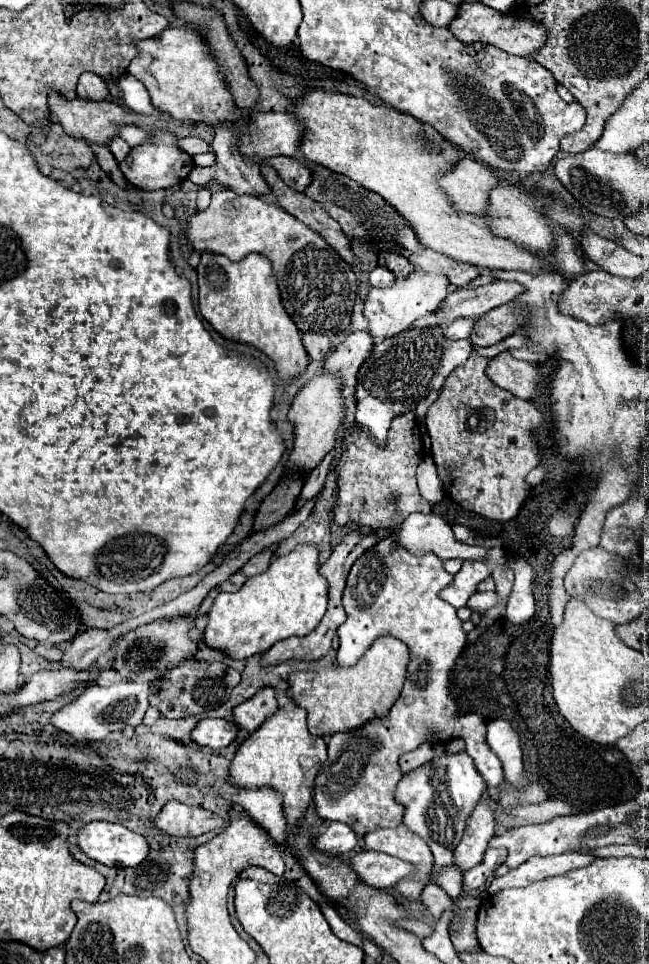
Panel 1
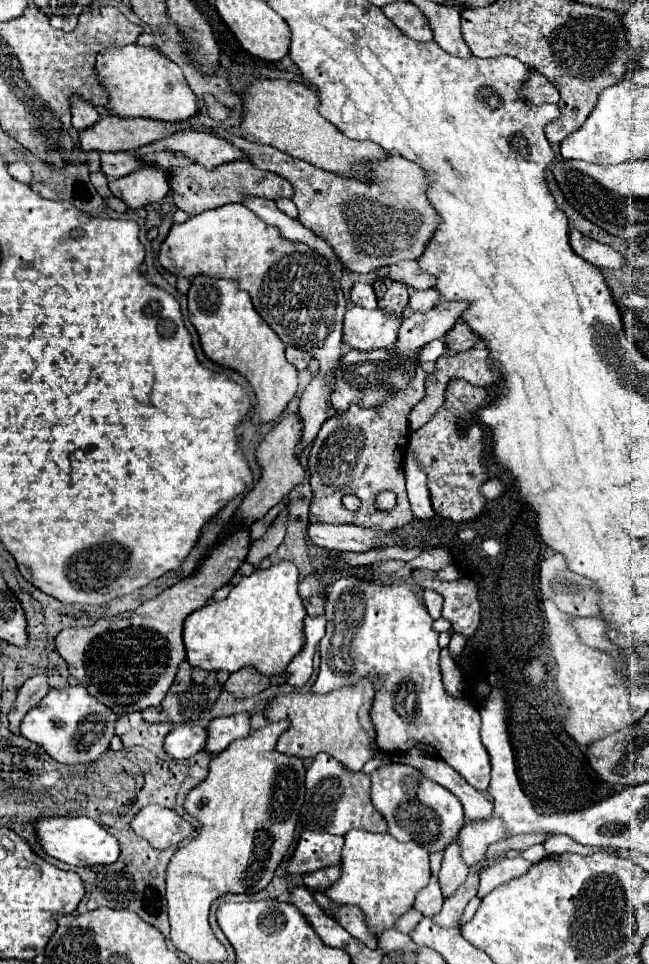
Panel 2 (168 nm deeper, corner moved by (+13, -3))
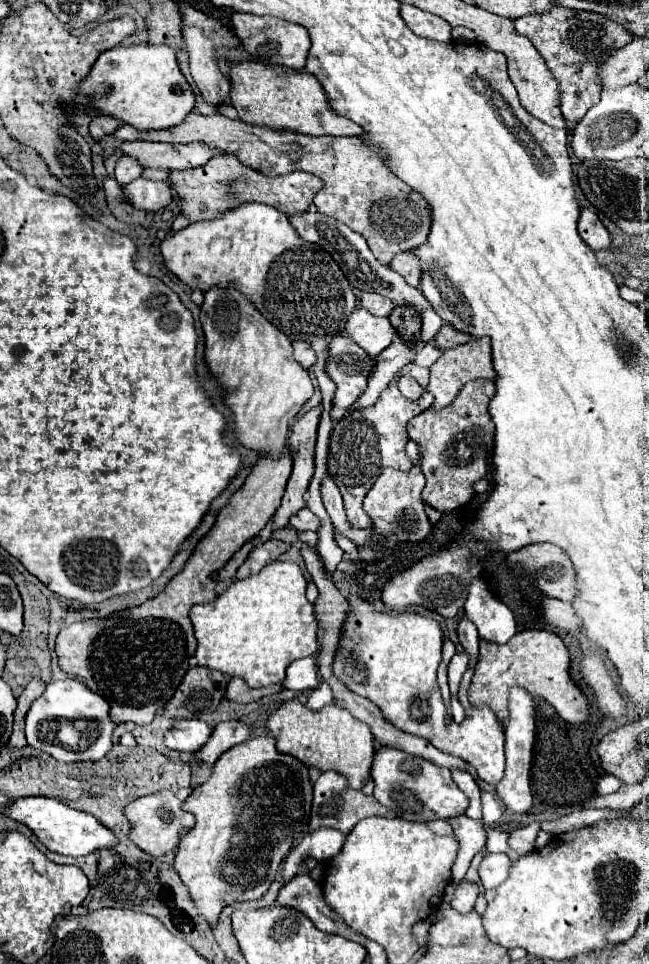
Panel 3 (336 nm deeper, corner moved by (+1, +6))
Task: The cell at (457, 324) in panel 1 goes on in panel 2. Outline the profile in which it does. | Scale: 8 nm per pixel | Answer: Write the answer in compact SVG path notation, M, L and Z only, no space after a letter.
M432 340L432 342L428 342L428 346L424 346L422 350L420 350L420 362L424 364L424 362L436 362L442 354L446 354L446 346L444 346L444 342L442 340Z

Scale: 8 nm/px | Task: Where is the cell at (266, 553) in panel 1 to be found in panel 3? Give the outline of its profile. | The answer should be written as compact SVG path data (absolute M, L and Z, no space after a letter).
M322 405L310 409L302 419L296 421L294 433L290 435L290 453L294 457L294 469L290 481L286 485L286 493L282 497L282 505L274 513L274 529L284 529L292 515L296 515L306 503L304 493L308 491L308 483L314 475L314 445L316 431L322 415Z

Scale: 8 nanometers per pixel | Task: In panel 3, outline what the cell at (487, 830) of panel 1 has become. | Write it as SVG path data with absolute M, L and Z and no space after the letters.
M462 879L462 881L456 885L456 891L454 891L454 897L452 897L450 905L452 905L456 911L460 911L460 913L468 913L468 911L474 909L476 897L478 897L478 885Z

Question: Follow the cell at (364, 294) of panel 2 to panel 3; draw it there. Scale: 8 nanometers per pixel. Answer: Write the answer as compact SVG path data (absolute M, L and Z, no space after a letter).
M364 291L360 295L360 305L364 309L368 309L370 313L378 315L378 317L388 317L390 311L392 311L392 301L388 301L388 297L376 293L376 291Z

